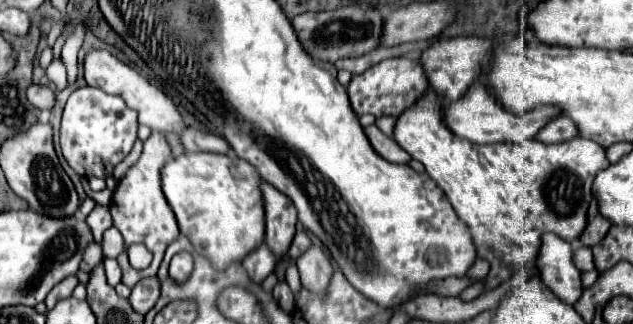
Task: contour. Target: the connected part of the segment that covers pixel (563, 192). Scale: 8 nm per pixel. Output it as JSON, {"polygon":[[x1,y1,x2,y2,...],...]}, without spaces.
{"polygon":[[427,91,411,109,399,115,393,139,417,161,425,165,431,179,445,191,449,203,453,205,459,219,471,229,477,255,491,263,487,275,487,289,511,279,519,269,533,263,539,255,541,235,555,233,557,237,573,243,579,239,583,227,587,225,587,209,591,203,591,185,599,171,609,167,605,149,587,139,571,139,567,143,543,145,539,141,523,143,495,143,495,145,475,145,453,135,441,123,441,103,443,99,435,91]]}

